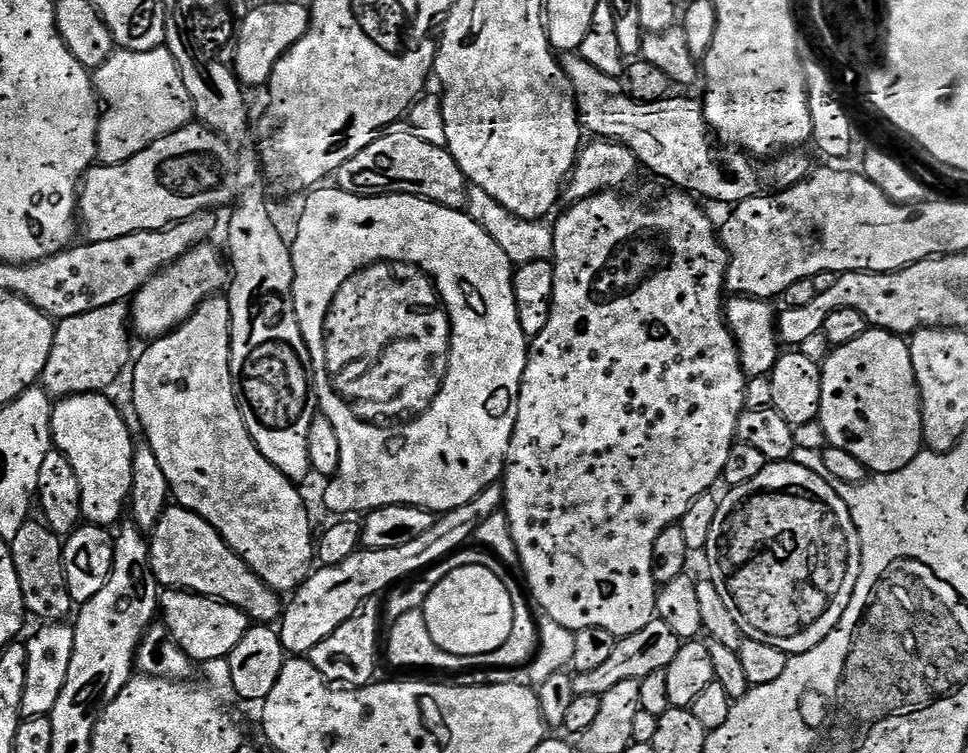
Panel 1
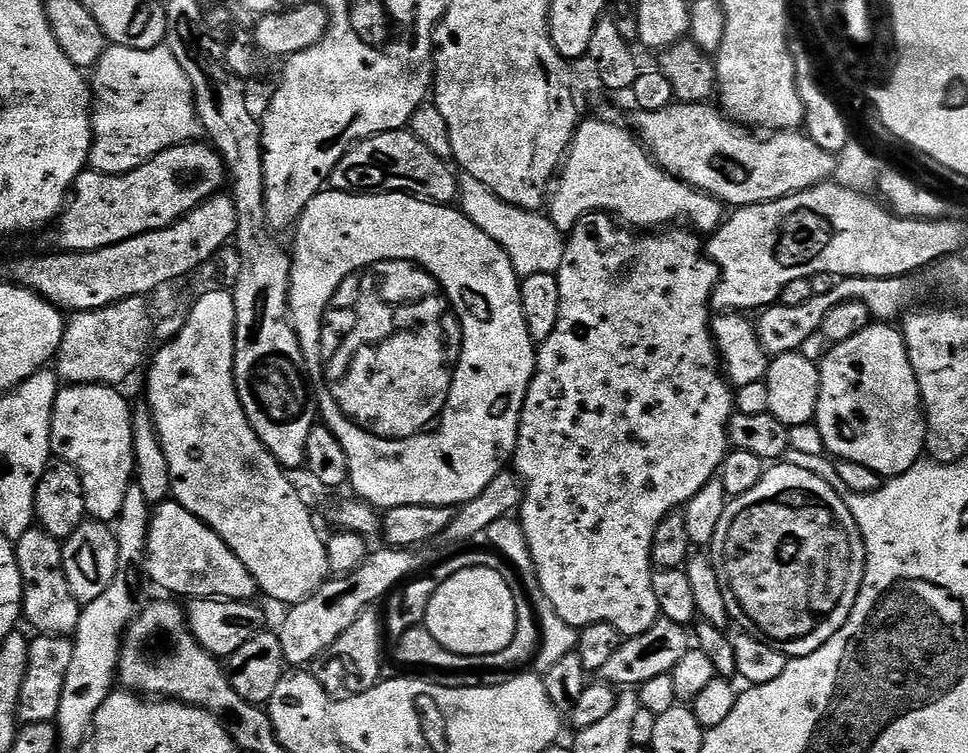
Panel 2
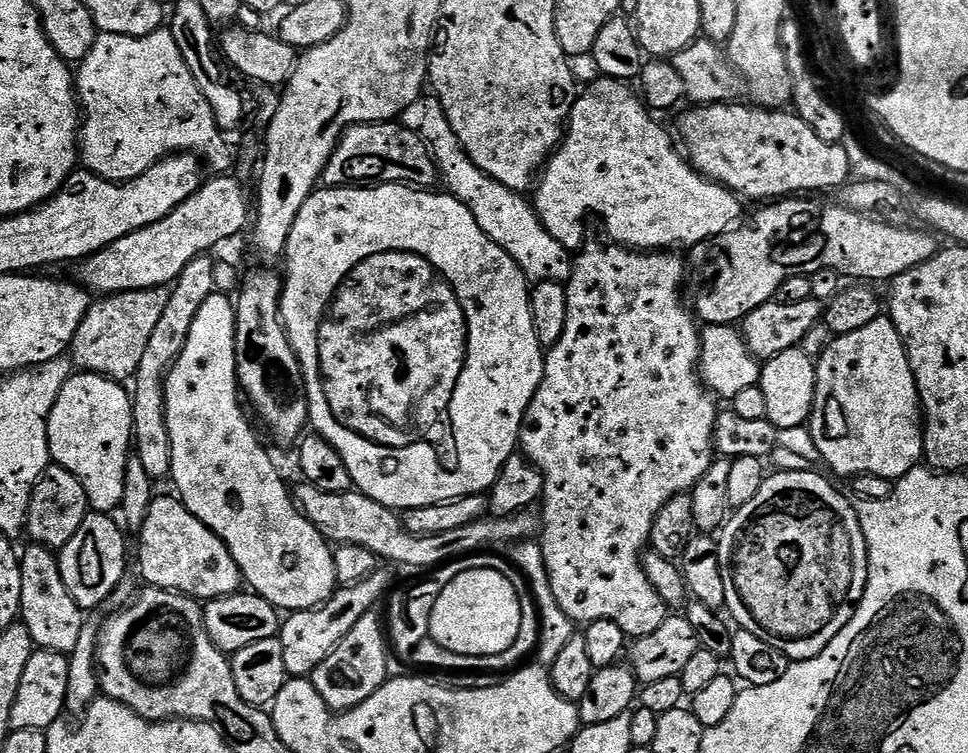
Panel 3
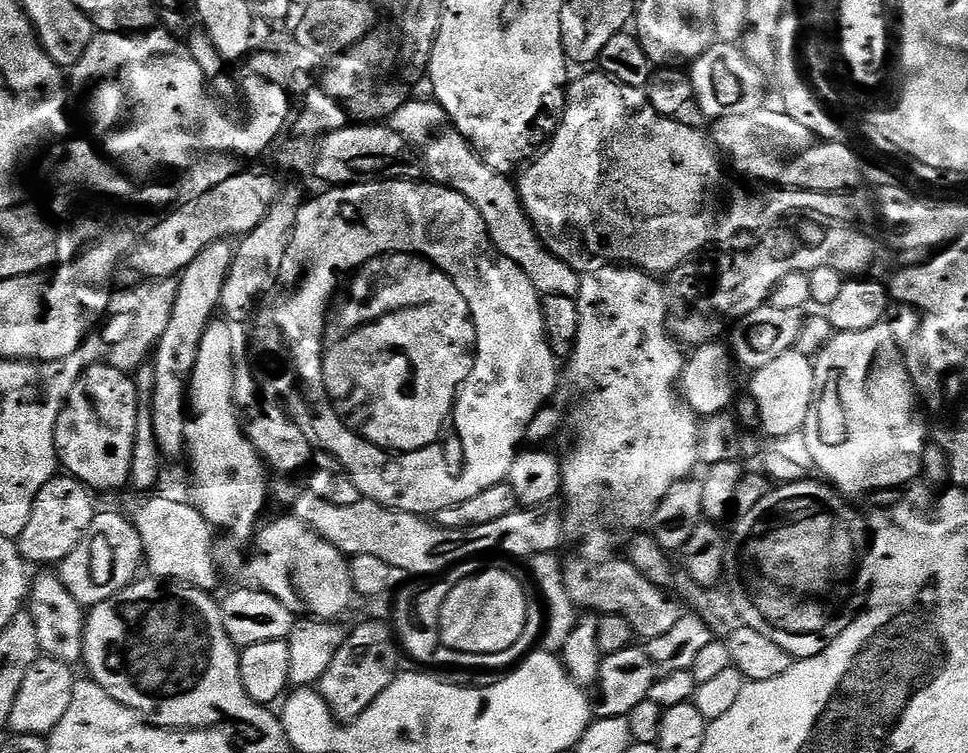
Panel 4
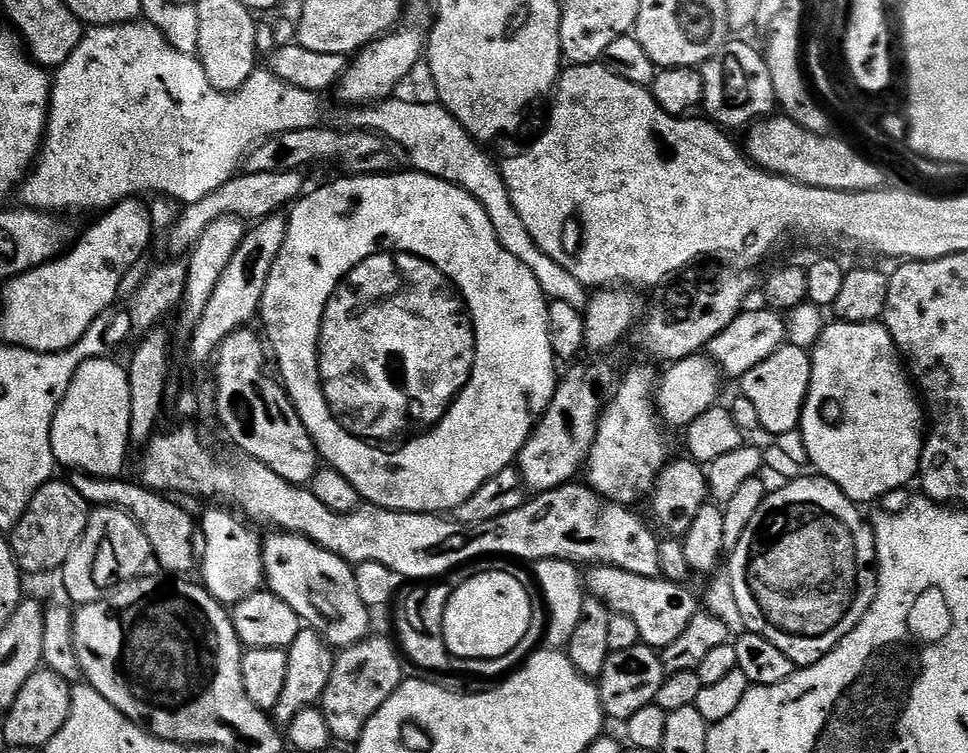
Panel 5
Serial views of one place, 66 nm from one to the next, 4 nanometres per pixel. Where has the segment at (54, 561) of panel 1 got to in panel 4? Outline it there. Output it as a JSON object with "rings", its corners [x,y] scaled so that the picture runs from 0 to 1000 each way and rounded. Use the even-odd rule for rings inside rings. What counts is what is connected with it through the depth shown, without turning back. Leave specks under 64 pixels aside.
{"rings":[[[41,757],[37,766],[32,766],[31,780],[27,786],[27,811],[35,826],[35,838],[39,842],[39,858],[49,875],[59,876],[64,882],[79,884],[84,880],[87,869],[88,803],[82,802],[68,784],[61,764],[54,757]]]}

